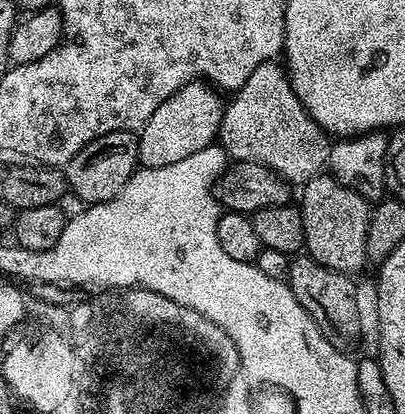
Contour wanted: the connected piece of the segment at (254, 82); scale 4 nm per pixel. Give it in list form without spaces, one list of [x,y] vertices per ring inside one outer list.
[[[264,60],[255,68],[254,73],[247,78],[243,86],[237,89],[226,105],[224,116],[220,122],[218,139],[230,159],[261,163],[280,175],[287,183],[295,186],[303,186],[310,178],[318,175],[324,169],[322,166],[329,154],[328,171],[343,186],[355,190],[363,199],[370,202],[380,201],[387,192],[385,174],[389,136],[384,131],[378,130],[365,132],[362,136],[341,138],[334,143],[337,145],[329,152],[329,143],[331,142],[328,133],[325,133],[307,114],[306,108],[299,102],[298,96],[290,85],[284,67],[278,61]]]

